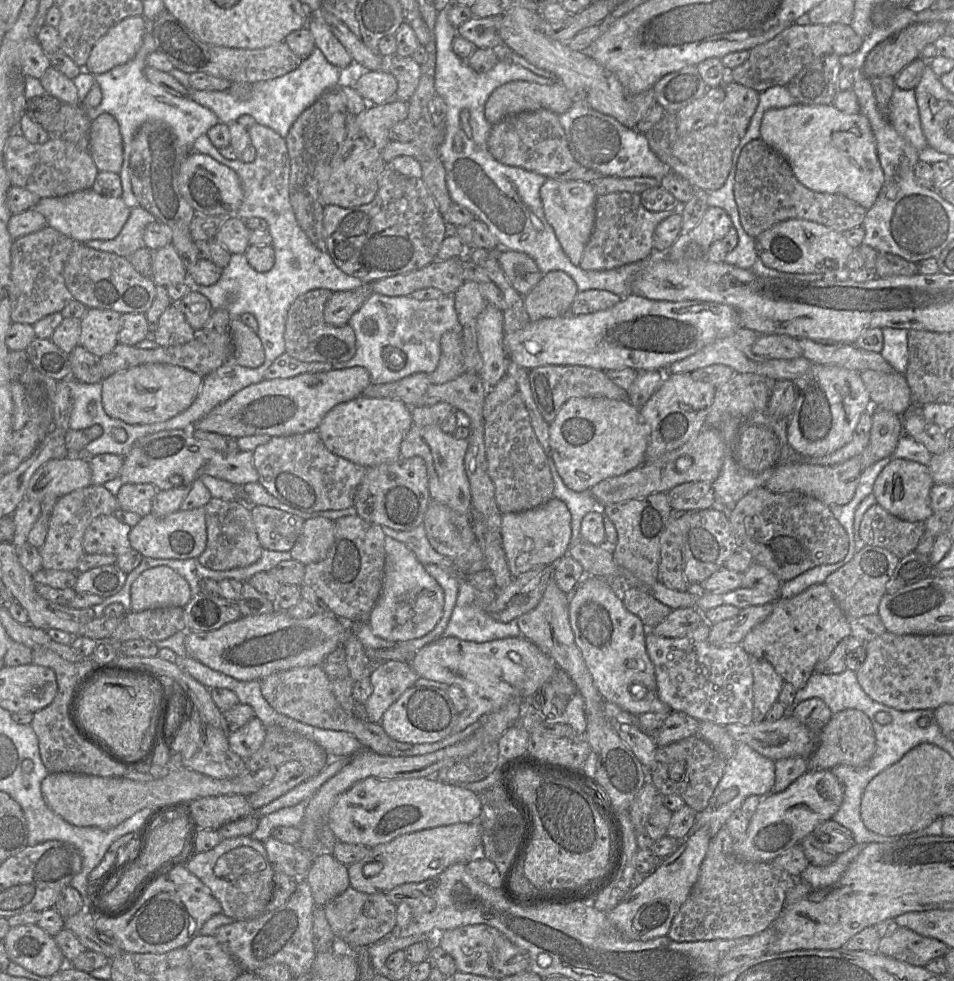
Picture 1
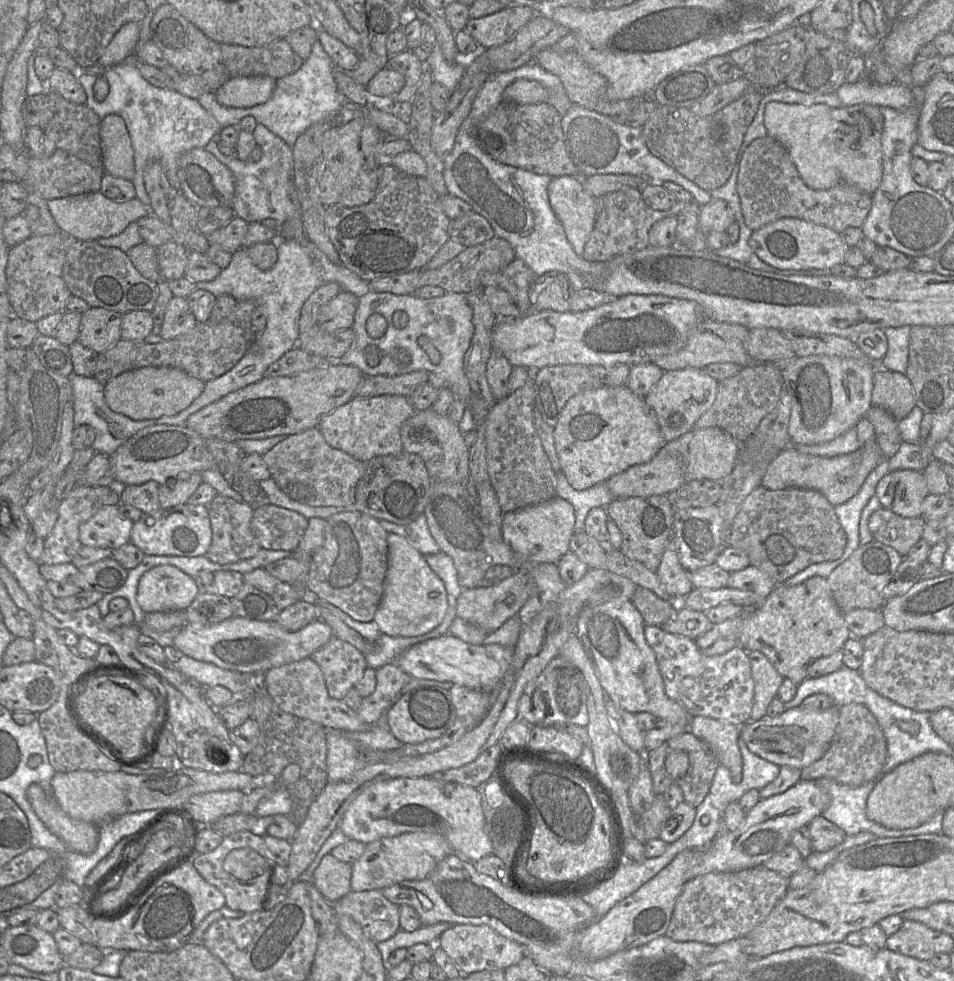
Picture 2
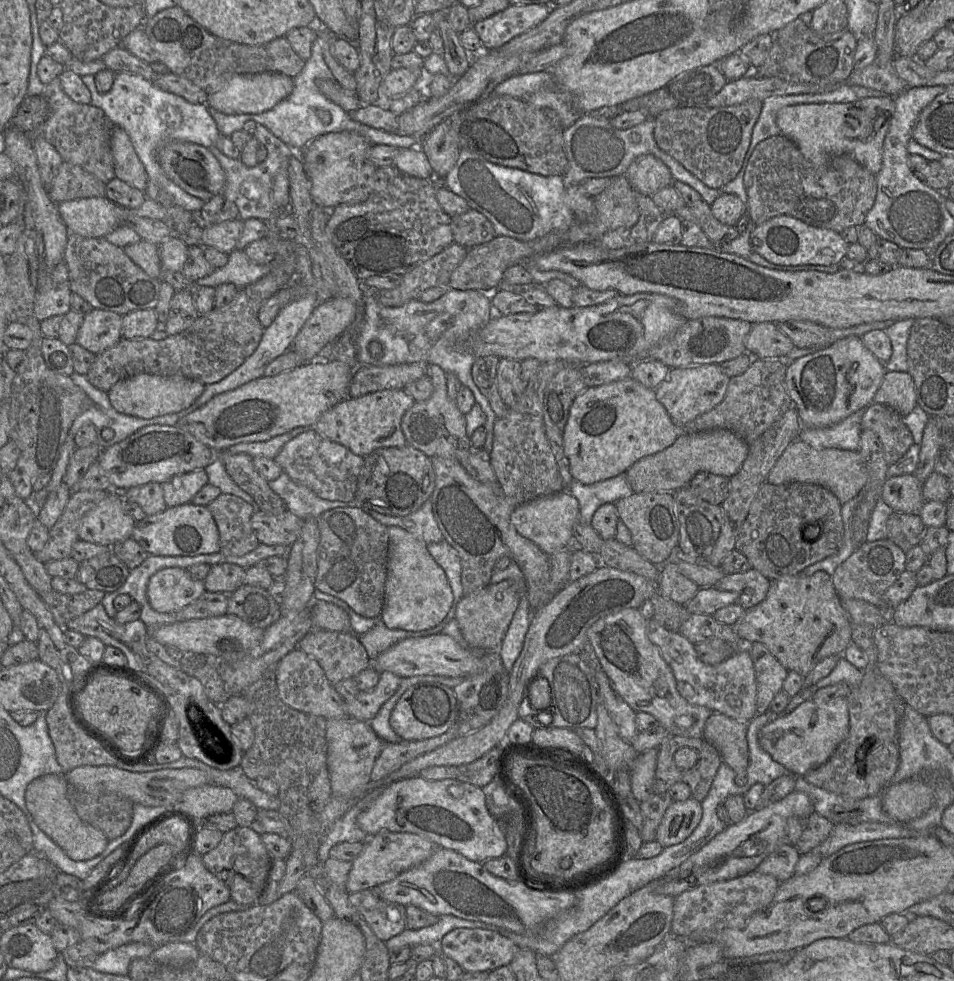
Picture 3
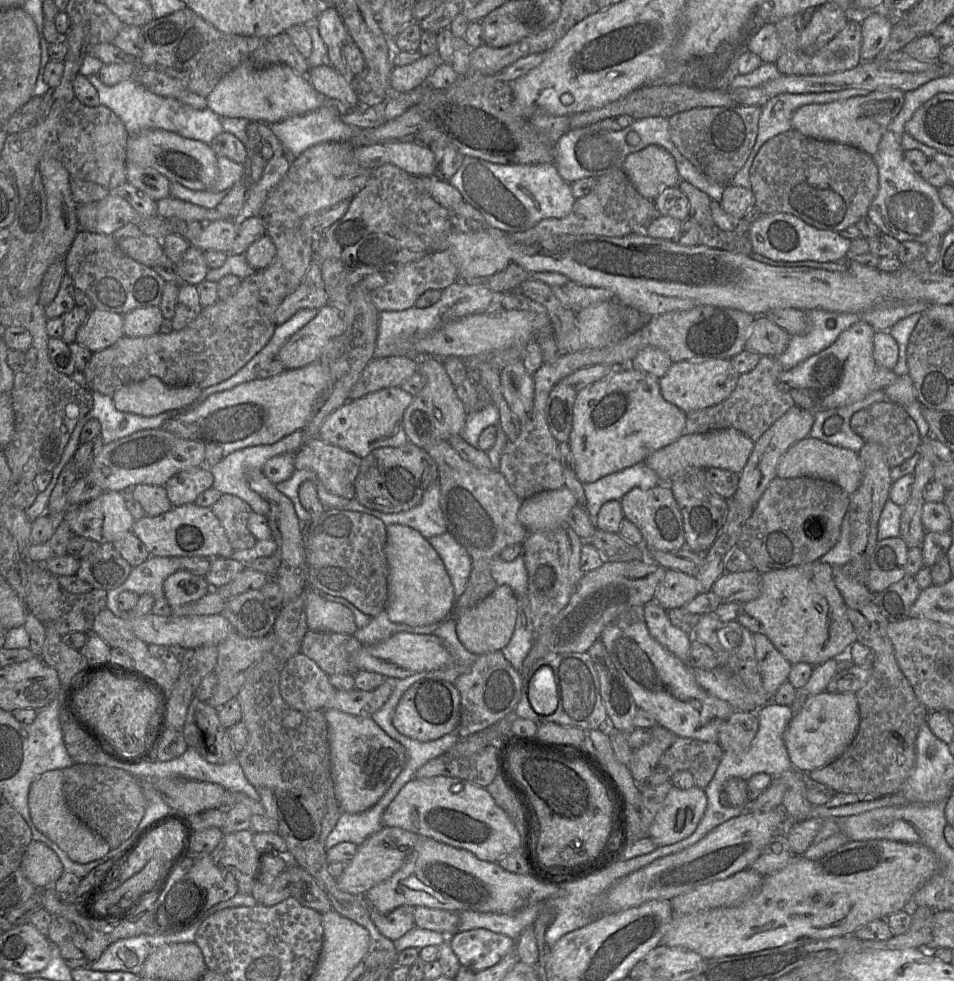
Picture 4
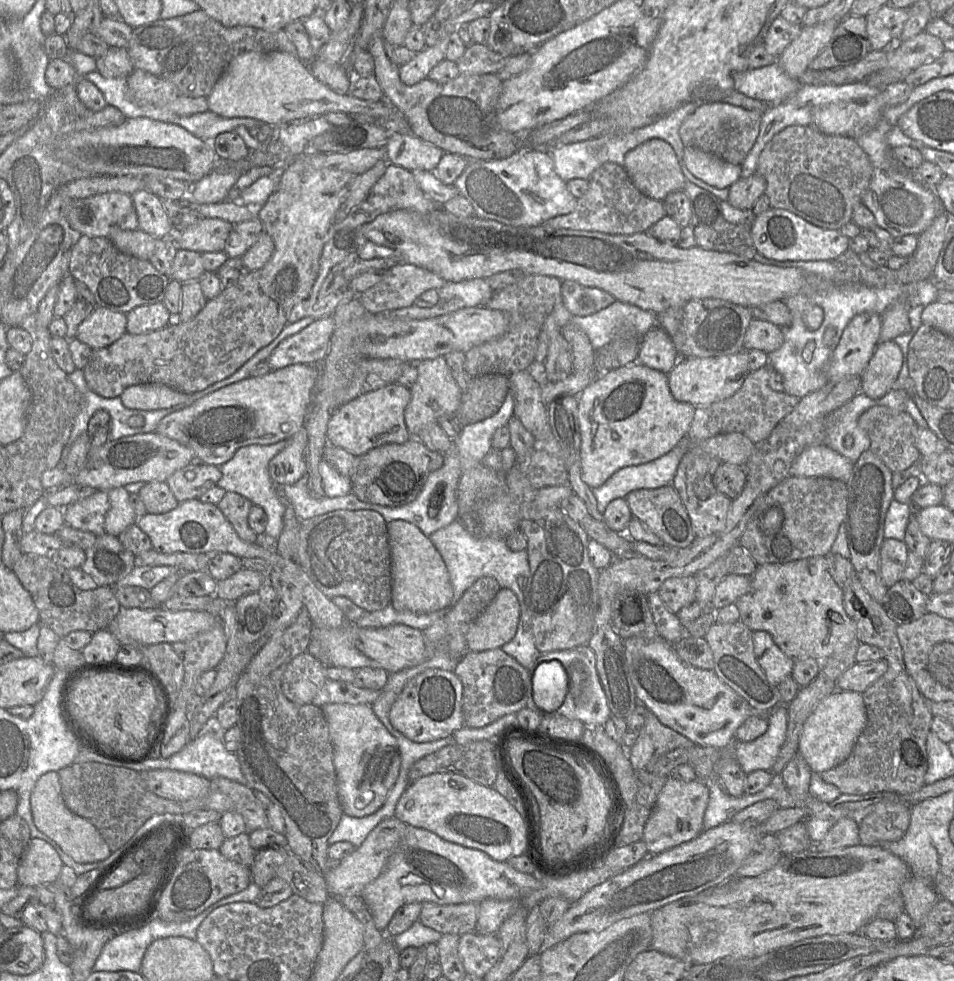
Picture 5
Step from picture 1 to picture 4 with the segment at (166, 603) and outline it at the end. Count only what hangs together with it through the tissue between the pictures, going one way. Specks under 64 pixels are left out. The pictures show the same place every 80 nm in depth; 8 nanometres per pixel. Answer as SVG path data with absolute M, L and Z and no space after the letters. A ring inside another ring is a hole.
M185 570L171 574L163 583L164 596L170 607L196 601L212 590L205 576Z

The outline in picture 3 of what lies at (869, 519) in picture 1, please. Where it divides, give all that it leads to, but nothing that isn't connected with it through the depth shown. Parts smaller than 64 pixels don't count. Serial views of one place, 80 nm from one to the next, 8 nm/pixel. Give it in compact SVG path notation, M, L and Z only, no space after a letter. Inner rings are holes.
M893 512L886 522L886 539L906 553L912 547L920 545L925 529L919 514Z

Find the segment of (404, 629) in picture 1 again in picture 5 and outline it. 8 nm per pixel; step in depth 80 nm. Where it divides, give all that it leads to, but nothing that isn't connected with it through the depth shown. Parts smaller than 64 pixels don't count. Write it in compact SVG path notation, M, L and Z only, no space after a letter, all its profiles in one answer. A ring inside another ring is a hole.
M396 520L387 524L387 537L391 557L391 602L398 612L411 611L431 613L449 609L452 599L452 586L445 563L418 527Z

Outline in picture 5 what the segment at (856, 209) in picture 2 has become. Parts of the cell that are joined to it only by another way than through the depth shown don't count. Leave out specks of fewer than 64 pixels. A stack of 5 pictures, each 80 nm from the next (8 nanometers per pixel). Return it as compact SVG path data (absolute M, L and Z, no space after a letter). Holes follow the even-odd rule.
M790 126L776 134L766 144L759 156L756 173L766 180L766 190L764 195L769 198L770 207L791 211L805 219L807 222L820 228L839 230L843 225L852 221L854 208L862 202L863 194L870 184L873 175L873 167L867 154L857 144L855 139L846 136L827 135L817 130L814 126Z

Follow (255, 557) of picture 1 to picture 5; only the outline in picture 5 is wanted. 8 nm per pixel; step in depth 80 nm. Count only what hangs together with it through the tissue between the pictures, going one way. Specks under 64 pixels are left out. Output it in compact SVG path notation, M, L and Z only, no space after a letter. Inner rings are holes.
M226 492L217 506L241 540L248 543L257 541L258 535L248 524L248 515L253 506L248 499L235 492Z

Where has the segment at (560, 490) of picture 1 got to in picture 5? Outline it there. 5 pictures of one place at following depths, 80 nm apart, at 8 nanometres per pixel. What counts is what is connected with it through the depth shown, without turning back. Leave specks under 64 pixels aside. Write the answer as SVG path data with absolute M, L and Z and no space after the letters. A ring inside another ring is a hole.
M687 436L674 449L656 460L616 471L603 485L592 489L598 511L602 514L611 501L625 499L632 491L671 485L677 466L690 446L691 441Z

